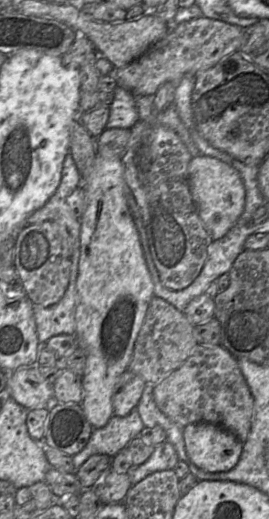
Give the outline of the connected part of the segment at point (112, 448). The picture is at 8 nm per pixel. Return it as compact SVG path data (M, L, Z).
M133 409L125 417L113 416L102 428L93 430L86 446L72 456L72 462L78 469L93 455L104 454L110 457L125 449L144 428L139 412Z

